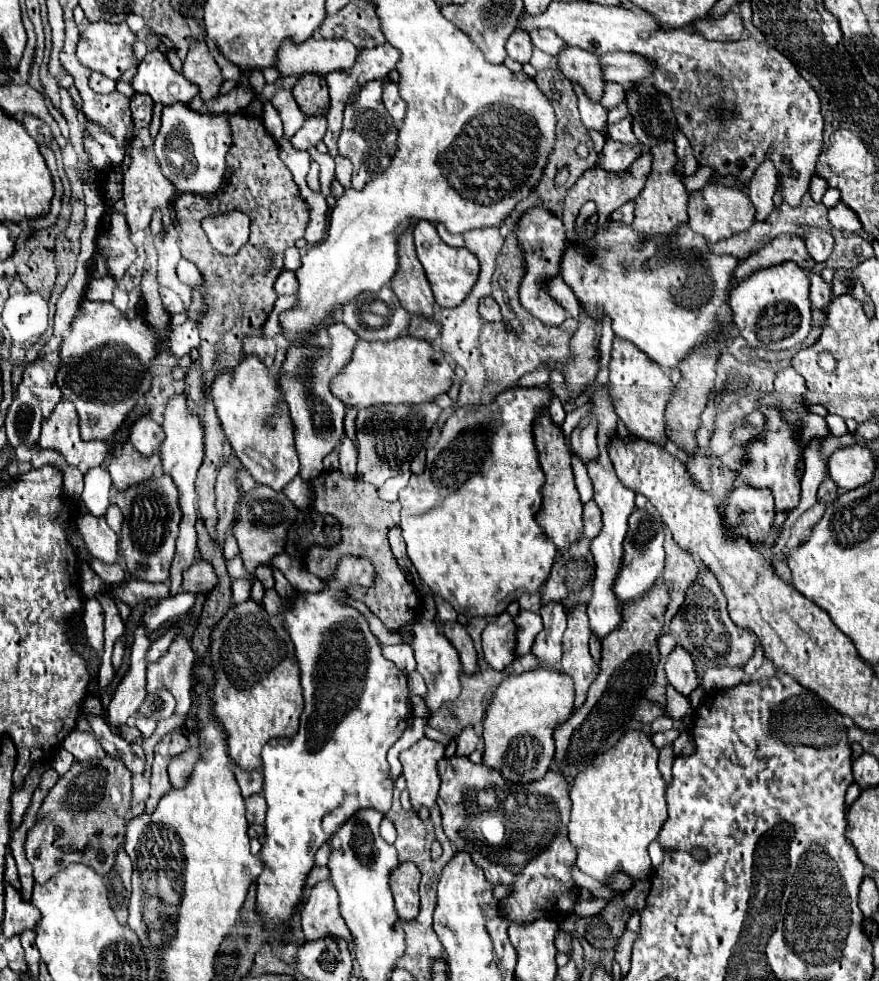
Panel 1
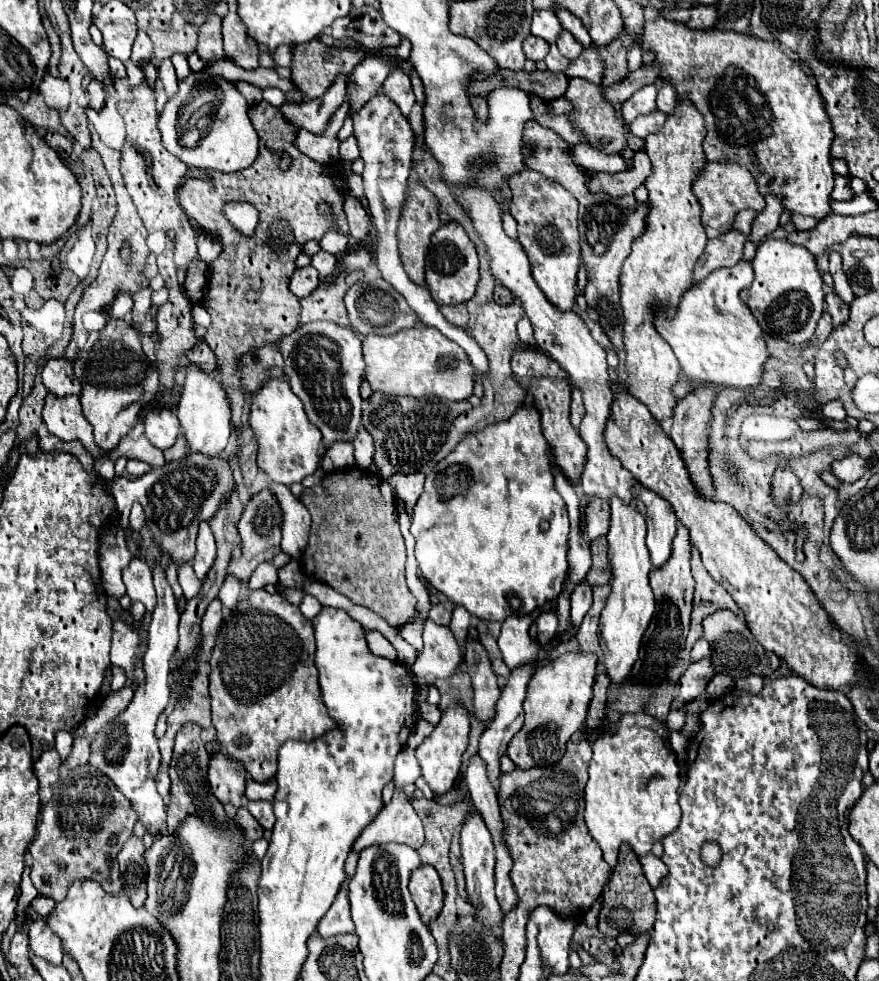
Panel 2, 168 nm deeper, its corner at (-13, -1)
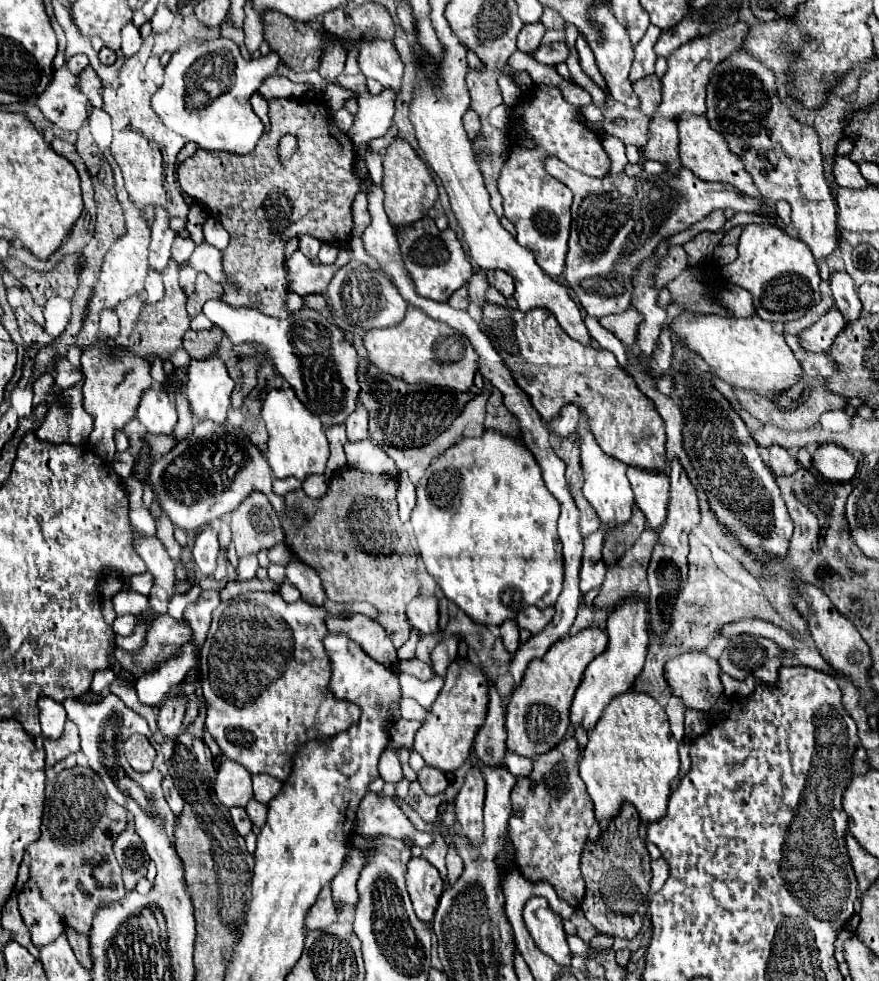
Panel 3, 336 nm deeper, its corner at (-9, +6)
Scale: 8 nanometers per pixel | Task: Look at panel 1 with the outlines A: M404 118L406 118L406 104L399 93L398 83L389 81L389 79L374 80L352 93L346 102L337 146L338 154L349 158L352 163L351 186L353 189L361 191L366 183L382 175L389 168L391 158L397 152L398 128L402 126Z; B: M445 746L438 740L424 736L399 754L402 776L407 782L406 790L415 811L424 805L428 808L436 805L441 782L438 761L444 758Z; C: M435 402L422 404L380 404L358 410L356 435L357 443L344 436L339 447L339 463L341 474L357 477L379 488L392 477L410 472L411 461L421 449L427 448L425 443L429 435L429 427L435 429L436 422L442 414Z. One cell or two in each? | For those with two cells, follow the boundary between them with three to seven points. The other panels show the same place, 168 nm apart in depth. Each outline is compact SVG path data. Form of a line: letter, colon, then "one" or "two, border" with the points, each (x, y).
A: two, border (384, 81), (381, 91), (382, 104), (397, 128)
B: one
C: two, border (356, 445), (357, 461), (356, 476)

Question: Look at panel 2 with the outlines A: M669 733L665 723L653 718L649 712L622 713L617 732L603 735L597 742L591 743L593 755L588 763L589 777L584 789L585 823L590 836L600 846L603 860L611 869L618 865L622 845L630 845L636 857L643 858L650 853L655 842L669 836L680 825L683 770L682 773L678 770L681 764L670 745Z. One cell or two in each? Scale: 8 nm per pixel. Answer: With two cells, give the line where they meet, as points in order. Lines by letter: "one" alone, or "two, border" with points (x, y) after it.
A: one

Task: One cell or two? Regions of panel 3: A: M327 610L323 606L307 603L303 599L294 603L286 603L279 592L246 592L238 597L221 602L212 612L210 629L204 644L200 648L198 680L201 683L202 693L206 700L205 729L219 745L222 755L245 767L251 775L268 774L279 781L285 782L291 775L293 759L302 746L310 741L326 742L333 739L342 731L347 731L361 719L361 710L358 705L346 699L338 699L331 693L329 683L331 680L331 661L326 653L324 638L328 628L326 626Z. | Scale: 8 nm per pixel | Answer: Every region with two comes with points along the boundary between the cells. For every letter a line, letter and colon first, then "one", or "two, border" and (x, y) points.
A: one

